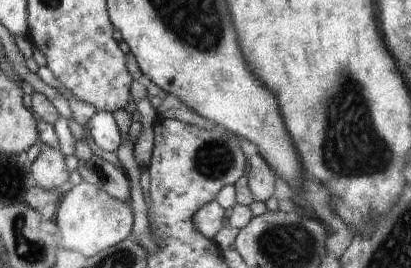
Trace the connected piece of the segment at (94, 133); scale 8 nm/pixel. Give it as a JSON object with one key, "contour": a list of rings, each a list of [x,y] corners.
{"contour":[[[98,110],[84,127],[105,152],[115,152],[122,144],[123,139],[111,113]]]}

